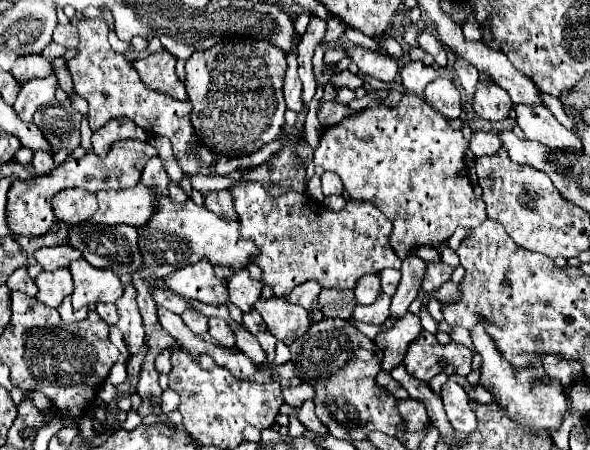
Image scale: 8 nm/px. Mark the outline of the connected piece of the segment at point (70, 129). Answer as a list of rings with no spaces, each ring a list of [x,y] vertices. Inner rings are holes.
[[[49,106],[39,110],[33,118],[37,128],[45,134],[53,150],[65,150],[71,154],[79,146],[79,124],[81,118],[59,118],[59,108]]]

